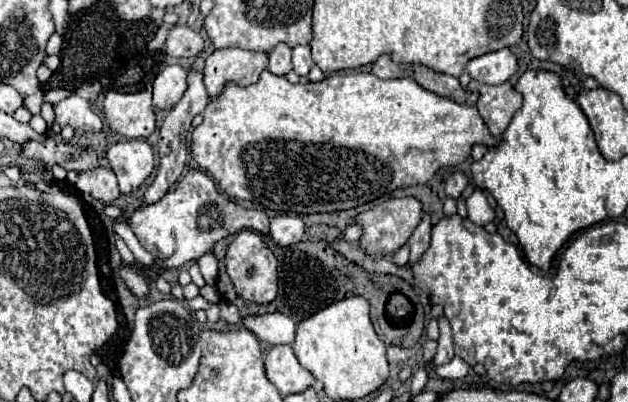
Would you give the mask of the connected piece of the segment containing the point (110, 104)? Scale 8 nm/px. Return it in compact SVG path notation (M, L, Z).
M107 92L103 100L103 114L109 126L125 138L149 138L155 130L155 110L151 92Z

